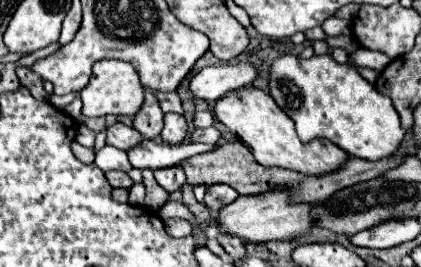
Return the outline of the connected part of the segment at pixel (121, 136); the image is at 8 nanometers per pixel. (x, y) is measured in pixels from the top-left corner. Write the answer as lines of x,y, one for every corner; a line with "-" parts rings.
114,123
112,127
106,129
106,133
108,133
108,145
122,151
128,151
144,141
144,137
134,127
128,127
122,123

